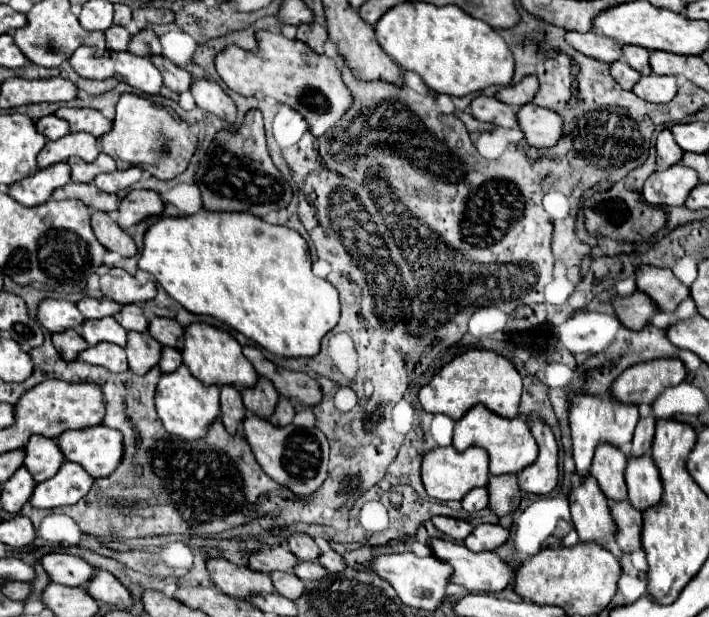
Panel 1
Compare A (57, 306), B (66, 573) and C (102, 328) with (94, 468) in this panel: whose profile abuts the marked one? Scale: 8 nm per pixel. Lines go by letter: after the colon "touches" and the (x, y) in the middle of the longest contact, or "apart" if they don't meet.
A: apart
B: apart
C: apart

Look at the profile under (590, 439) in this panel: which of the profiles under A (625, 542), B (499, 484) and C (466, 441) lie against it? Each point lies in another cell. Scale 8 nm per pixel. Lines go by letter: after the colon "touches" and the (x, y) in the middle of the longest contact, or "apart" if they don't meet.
A: apart
B: apart
C: apart

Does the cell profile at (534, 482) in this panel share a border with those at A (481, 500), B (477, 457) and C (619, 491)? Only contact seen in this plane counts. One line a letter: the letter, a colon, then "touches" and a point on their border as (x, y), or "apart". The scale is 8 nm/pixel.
A: apart
B: apart
C: apart

